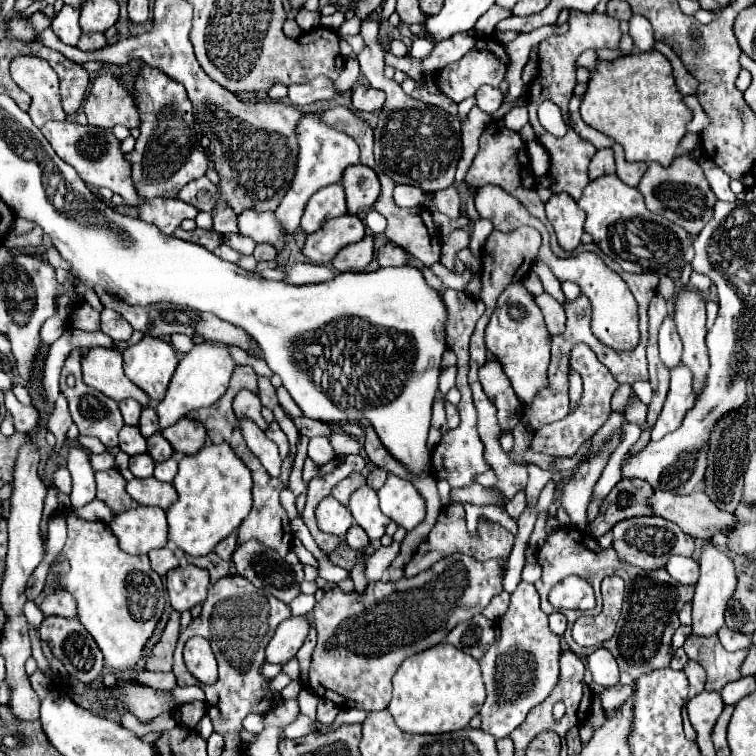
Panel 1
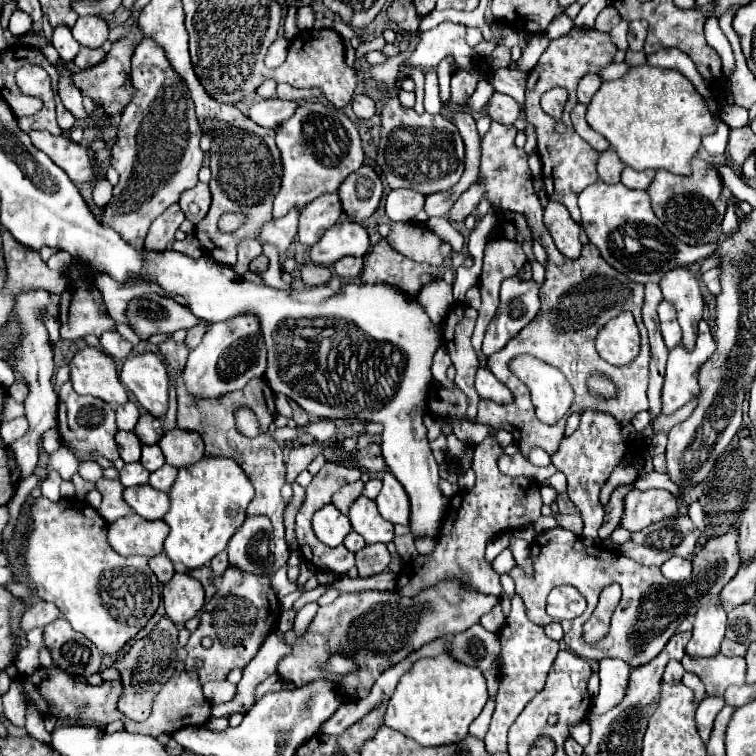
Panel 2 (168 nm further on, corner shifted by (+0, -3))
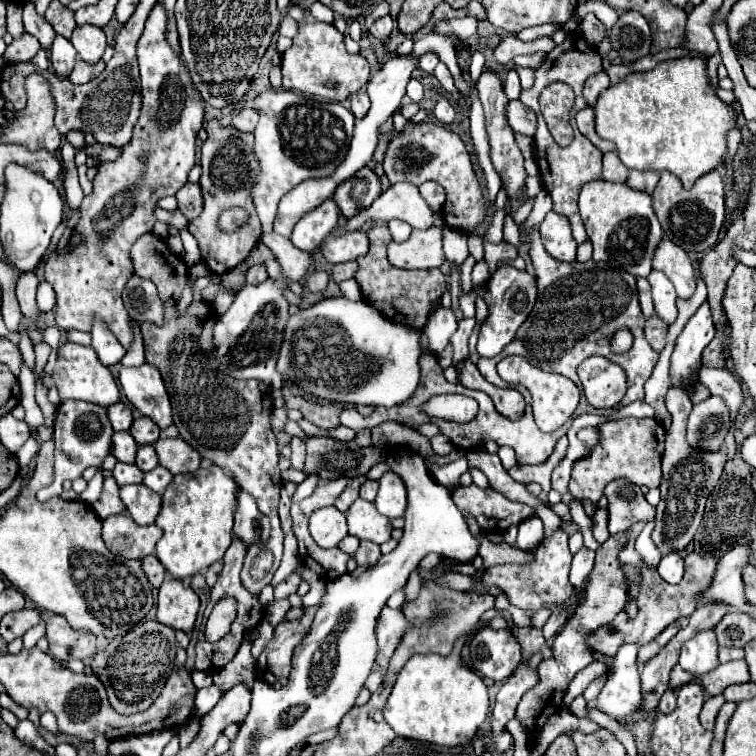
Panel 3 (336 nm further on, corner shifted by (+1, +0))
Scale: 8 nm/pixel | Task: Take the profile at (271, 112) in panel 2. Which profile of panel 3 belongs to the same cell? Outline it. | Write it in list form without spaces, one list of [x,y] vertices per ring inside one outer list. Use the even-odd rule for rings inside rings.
[[[245,107],[237,117],[233,117],[231,125],[237,127],[239,131],[253,131],[253,129],[257,127],[257,121],[259,121],[259,117],[257,117],[257,109],[253,109],[253,107]]]

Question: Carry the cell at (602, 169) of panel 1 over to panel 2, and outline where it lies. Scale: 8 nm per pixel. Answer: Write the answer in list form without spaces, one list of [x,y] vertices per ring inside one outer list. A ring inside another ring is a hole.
[[[612,148],[600,154],[598,176],[600,176],[602,182],[606,182],[606,184],[618,184],[622,170],[624,170],[624,164],[622,164],[622,160],[618,158],[618,154]]]

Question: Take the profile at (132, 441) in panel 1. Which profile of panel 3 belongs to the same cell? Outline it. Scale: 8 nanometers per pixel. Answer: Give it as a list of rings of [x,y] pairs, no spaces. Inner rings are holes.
[[[115,431],[113,433],[113,451],[111,453],[123,463],[133,463],[135,461],[137,443],[133,441],[129,431]]]

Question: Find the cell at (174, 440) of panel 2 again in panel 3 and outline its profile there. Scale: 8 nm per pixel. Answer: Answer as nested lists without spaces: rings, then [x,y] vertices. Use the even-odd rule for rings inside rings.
[[[167,437],[155,443],[155,451],[159,455],[159,463],[167,467],[173,475],[177,473],[193,473],[199,469],[201,455],[187,445],[181,437]]]

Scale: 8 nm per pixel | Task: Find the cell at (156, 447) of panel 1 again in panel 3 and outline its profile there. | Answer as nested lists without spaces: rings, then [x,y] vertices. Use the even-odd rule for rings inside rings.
[[[141,445],[137,449],[137,459],[135,459],[135,465],[141,469],[141,471],[151,471],[159,465],[159,457],[153,449],[153,445]]]

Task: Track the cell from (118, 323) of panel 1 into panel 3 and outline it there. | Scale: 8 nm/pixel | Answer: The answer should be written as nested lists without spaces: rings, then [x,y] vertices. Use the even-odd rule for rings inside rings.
[[[101,323],[93,325],[91,335],[93,335],[91,347],[97,351],[97,357],[101,359],[103,365],[115,365],[123,359],[123,355],[125,355],[123,345],[115,339],[115,335],[105,325],[101,325]]]

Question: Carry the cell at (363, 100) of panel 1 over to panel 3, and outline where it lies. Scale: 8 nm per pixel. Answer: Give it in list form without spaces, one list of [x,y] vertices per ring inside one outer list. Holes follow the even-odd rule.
[[[357,91],[349,99],[351,99],[351,111],[353,111],[353,115],[357,119],[363,119],[367,115],[367,111],[369,111],[369,97],[367,97],[367,93],[365,91]]]

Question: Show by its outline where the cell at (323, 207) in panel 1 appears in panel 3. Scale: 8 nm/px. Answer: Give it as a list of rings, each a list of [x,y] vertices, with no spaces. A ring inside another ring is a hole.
[[[333,199],[323,201],[317,209],[309,211],[301,221],[295,225],[291,243],[301,251],[313,251],[317,249],[323,239],[335,229],[339,219],[339,209]]]

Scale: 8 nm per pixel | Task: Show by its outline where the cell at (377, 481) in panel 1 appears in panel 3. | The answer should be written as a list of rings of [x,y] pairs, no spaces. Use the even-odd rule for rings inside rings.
[[[367,479],[367,481],[361,485],[361,497],[363,497],[365,501],[375,501],[377,489],[379,489],[379,483],[377,483],[377,481],[369,481],[369,479]]]

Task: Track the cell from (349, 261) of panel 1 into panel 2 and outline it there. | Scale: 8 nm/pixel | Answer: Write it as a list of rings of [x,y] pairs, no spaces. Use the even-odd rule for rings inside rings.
[[[346,256],[334,264],[334,270],[340,278],[356,278],[362,272],[362,258]]]

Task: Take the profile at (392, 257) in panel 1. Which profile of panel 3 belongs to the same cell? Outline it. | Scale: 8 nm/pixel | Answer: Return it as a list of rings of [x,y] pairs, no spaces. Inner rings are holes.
[[[375,225],[371,231],[367,231],[369,237],[369,253],[359,257],[359,271],[355,275],[363,297],[367,297],[367,301],[371,305],[377,305],[383,315],[391,321],[401,321],[405,325],[411,325],[415,329],[421,329],[427,323],[427,317],[431,313],[433,303],[445,293],[447,289],[447,279],[439,269],[419,269],[419,271],[411,271],[411,269],[399,269],[393,267],[387,261],[385,249],[391,241],[391,233],[385,225]]]

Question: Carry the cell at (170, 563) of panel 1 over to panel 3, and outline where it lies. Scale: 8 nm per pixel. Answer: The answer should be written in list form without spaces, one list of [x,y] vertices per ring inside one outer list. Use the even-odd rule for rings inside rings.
[[[155,555],[143,557],[143,571],[147,573],[147,577],[149,577],[149,581],[151,581],[153,587],[161,587],[163,579],[167,577],[167,573],[165,573],[161,561],[159,561]]]

